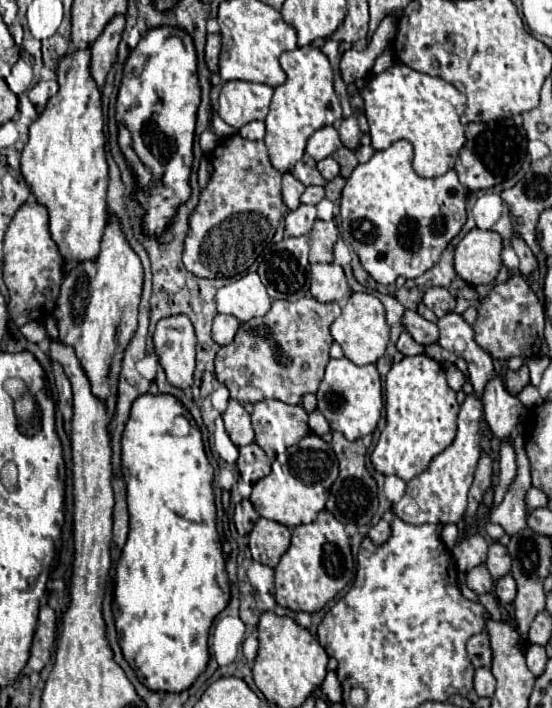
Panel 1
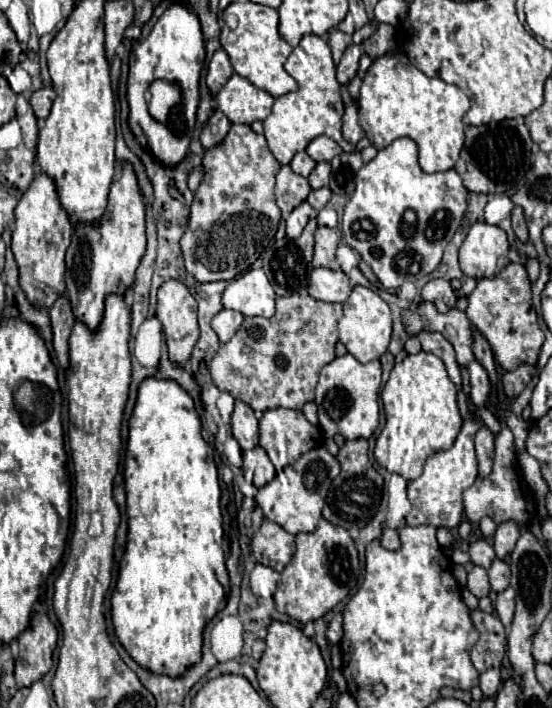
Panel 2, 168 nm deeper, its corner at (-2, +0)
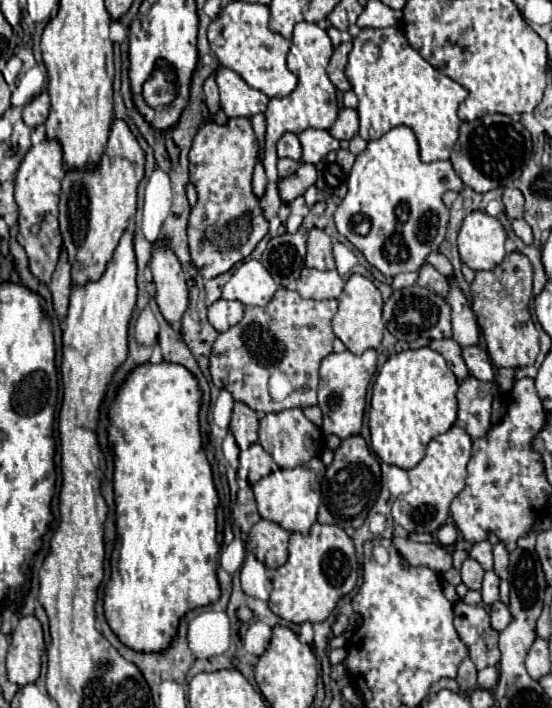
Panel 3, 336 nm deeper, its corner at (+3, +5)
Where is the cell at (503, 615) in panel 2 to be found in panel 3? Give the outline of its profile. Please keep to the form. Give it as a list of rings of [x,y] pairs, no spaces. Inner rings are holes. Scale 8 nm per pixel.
[[[496,601],[492,607],[490,607],[490,625],[494,631],[502,631],[510,625],[510,611],[506,605],[502,605],[500,601]]]

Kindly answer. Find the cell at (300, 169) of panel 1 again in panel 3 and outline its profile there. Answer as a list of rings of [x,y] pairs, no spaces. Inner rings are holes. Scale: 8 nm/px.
[[[284,133],[278,139],[276,147],[278,147],[278,157],[290,157],[294,161],[300,161],[300,157],[302,157],[302,147],[294,133]]]

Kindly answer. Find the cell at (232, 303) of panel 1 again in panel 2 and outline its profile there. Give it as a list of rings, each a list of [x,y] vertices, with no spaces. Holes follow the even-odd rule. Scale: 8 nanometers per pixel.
[[[261,268],[249,270],[229,282],[221,296],[223,308],[237,310],[243,316],[271,318],[275,314],[275,292]]]

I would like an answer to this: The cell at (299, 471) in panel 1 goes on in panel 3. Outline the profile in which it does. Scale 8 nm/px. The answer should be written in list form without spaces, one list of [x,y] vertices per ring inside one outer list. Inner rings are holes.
[[[312,459],[310,463],[294,469],[276,469],[264,479],[260,479],[256,485],[252,485],[262,519],[274,521],[286,531],[298,531],[306,535],[316,523],[316,513],[320,507],[320,483],[324,479],[324,471],[324,463],[320,459]]]

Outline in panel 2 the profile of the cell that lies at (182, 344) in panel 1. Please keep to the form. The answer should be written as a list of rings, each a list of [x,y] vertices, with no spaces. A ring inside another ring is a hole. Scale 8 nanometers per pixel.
[[[171,280],[161,286],[157,318],[165,332],[171,364],[183,368],[199,340],[197,302],[183,282]]]

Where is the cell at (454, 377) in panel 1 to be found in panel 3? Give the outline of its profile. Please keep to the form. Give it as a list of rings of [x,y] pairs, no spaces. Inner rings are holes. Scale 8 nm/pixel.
[[[454,339],[432,341],[430,349],[438,351],[438,353],[446,359],[450,371],[456,375],[458,381],[464,381],[464,379],[468,377],[468,367],[466,367],[466,363],[464,363],[464,359],[462,359],[462,347],[460,347]]]

